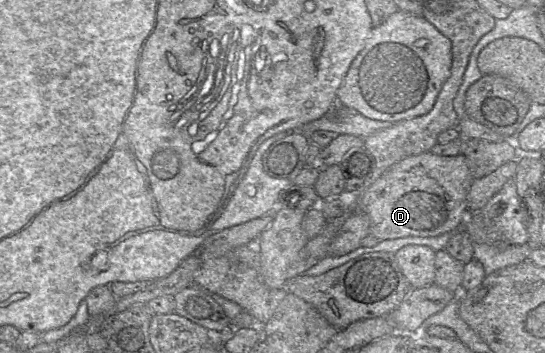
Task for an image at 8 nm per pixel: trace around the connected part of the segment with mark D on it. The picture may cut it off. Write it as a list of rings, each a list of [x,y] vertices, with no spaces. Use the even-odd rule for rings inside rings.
[[[429,151],[419,155],[405,158],[397,164],[393,165],[370,187],[363,190],[362,194],[359,196],[359,199],[357,200],[356,210],[362,211],[368,216],[370,221],[370,234],[378,238],[380,241],[396,239],[401,237],[436,237],[448,232],[456,231],[459,227],[463,226],[463,223],[466,221],[466,218],[468,217],[467,194],[471,188],[473,181],[474,178],[471,174],[467,159],[464,155],[439,156]]]

